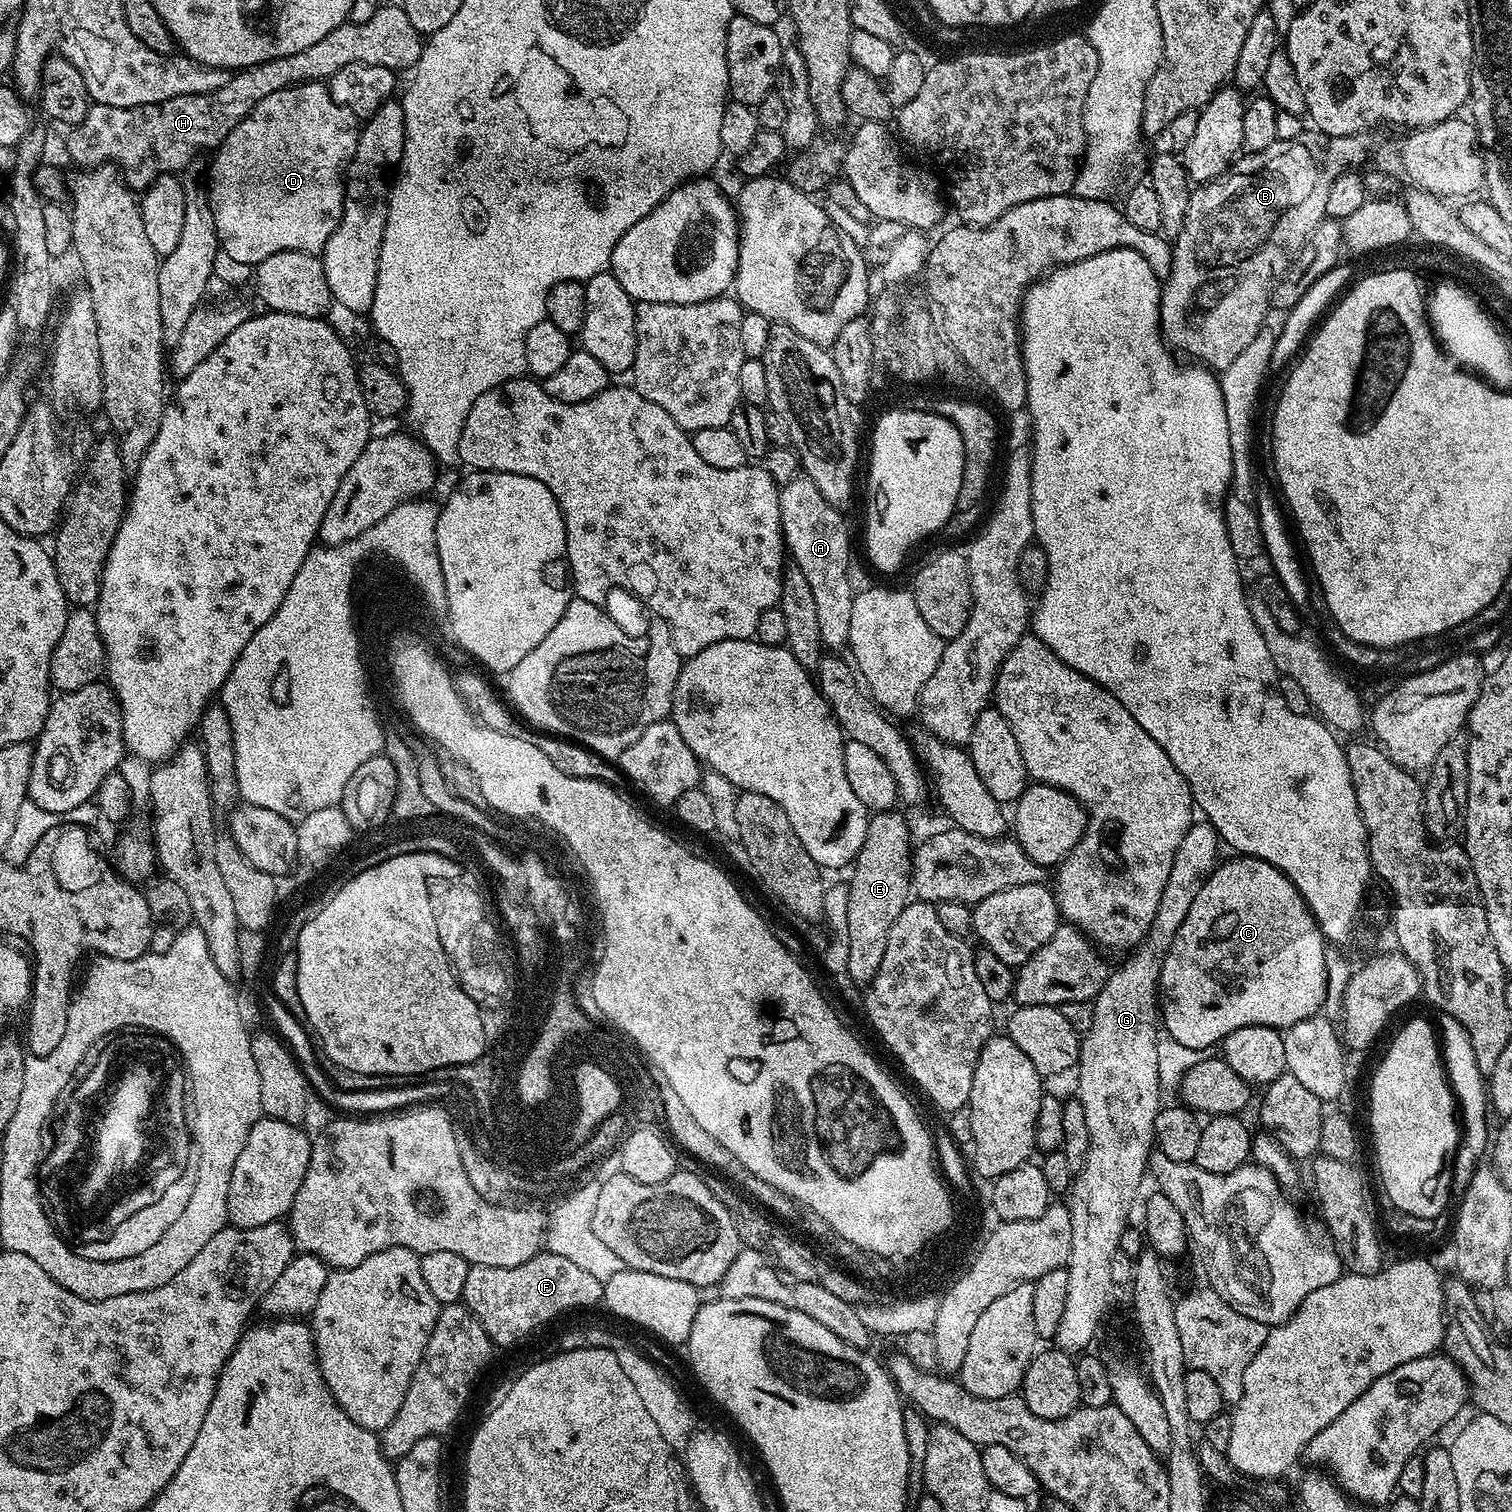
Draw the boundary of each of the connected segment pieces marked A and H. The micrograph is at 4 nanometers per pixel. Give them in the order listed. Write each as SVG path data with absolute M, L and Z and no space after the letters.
M797 478L780 488L780 521L782 522L782 530L784 531L784 542L787 551L790 553L791 563L797 564L802 570L802 574L806 574L807 581L810 582L810 590L814 594L814 603L818 613L818 634L820 635L821 645L828 650L840 650L848 643L848 635L850 634L850 610L852 609L852 597L854 595L854 587L848 581L848 559L852 556L852 540L848 537L848 524L844 521L845 513L841 509L830 506L830 502L826 502L826 498L822 498L822 493L818 491L818 486L814 486L814 482L807 478Z
M385 3L366 22L353 24L345 22L338 25L326 38L314 42L314 46L306 46L306 50L298 50L298 54L290 54L286 58L274 58L261 64L255 64L249 68L241 68L229 77L226 86L222 86L213 92L204 94L190 94L170 98L166 102L147 104L146 106L106 106L93 103L88 109L86 118L82 123L75 125L68 136L68 152L85 169L97 166L116 165L123 169L122 175L129 188L143 190L149 188L159 176L183 173L183 168L199 154L203 148L215 150L220 143L227 138L230 130L238 126L238 122L244 116L250 115L254 106L262 102L262 98L270 98L270 94L278 94L283 88L293 88L296 84L305 82L327 81L342 66L351 64L373 64L374 66L386 66L393 70L400 68L415 69L424 49L425 41L418 30L406 18L403 7Z

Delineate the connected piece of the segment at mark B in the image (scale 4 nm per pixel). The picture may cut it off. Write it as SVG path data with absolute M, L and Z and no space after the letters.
M1306 130L1298 138L1275 140L1270 146L1266 146L1266 150L1241 155L1227 172L1217 176L1214 180L1192 188L1190 206L1186 210L1182 230L1175 236L1172 244L1172 269L1160 289L1160 335L1177 353L1185 352L1186 355L1193 356L1196 359L1193 361L1199 362L1203 367L1222 374L1226 370L1226 366L1230 366L1230 362L1234 362L1234 358L1238 358L1238 354L1242 350L1246 350L1246 346L1250 346L1250 342L1254 342L1254 334L1258 334L1258 330L1265 327L1267 320L1264 319L1268 316L1268 300L1270 304L1274 296L1274 282L1288 271L1288 267L1300 253L1300 248L1306 242L1306 238L1325 220L1326 197L1330 195L1330 186L1334 186L1334 182L1343 172L1360 166L1356 164L1362 163L1371 154L1372 147L1376 144L1372 135L1371 131L1366 131L1349 136L1331 136L1325 132Z

